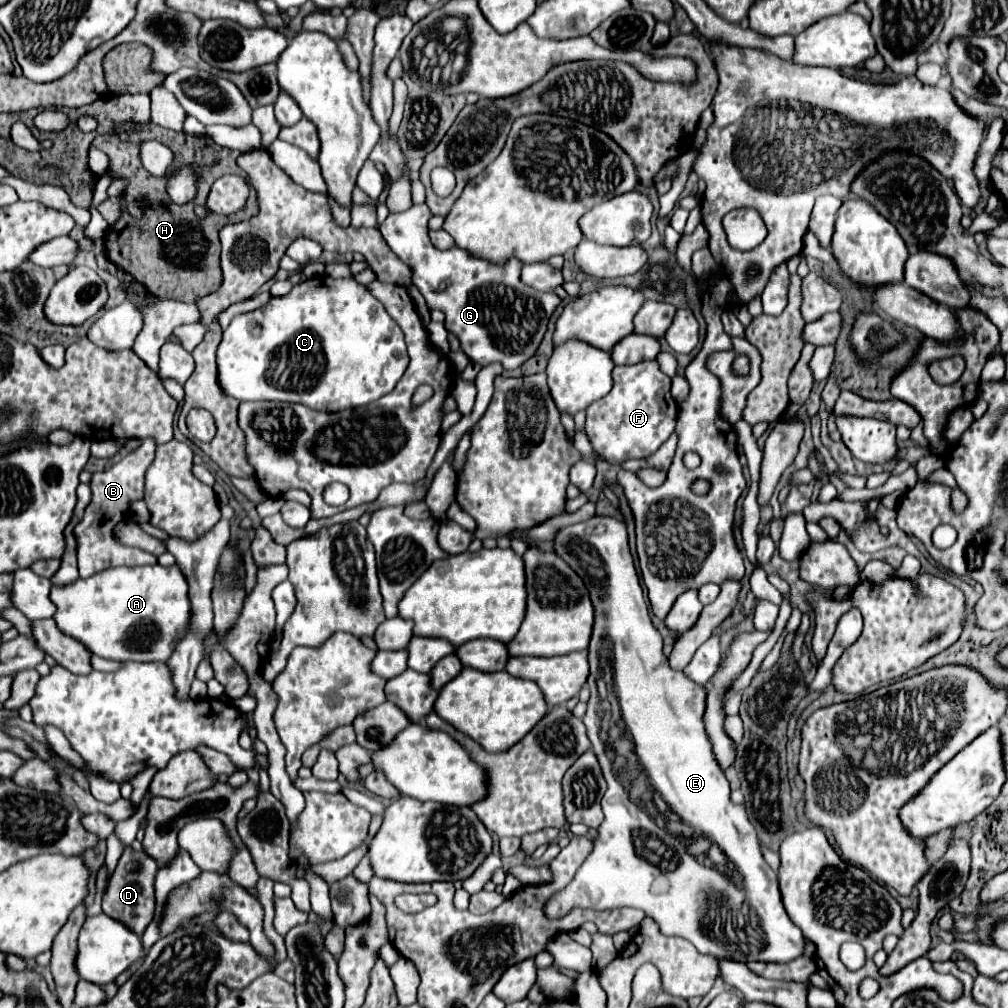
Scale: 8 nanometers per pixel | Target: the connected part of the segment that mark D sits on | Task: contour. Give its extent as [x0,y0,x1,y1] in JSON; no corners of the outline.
[102,847,158,935]

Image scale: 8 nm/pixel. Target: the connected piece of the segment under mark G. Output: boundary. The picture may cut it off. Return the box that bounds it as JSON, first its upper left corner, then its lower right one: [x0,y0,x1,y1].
[380,205,560,369]

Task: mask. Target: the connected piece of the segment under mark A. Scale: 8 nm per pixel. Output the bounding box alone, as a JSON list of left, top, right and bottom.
[50,565,192,661]

